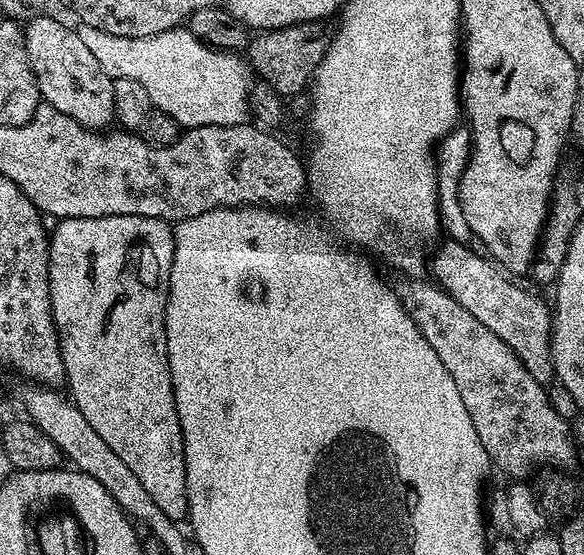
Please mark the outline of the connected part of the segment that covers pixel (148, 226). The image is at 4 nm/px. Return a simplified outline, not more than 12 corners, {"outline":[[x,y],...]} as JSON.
{"outline":[[66,217],[49,281],[95,435],[186,516],[165,354],[170,222]]}

